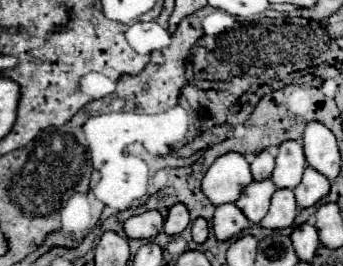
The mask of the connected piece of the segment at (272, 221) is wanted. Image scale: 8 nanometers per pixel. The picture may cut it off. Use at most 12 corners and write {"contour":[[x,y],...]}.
{"contour":[[277,189],[269,213],[259,223],[265,229],[293,225],[297,201],[291,189]]}

